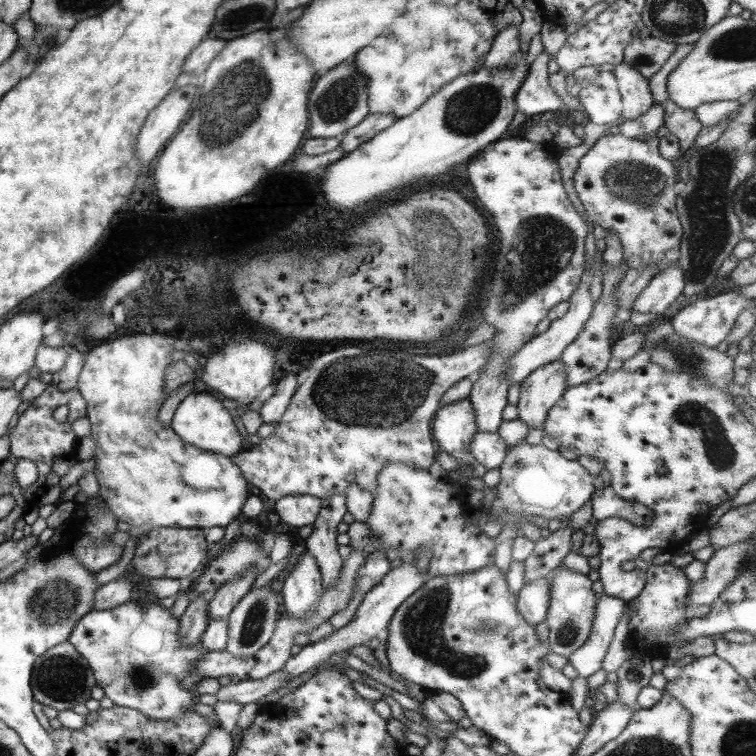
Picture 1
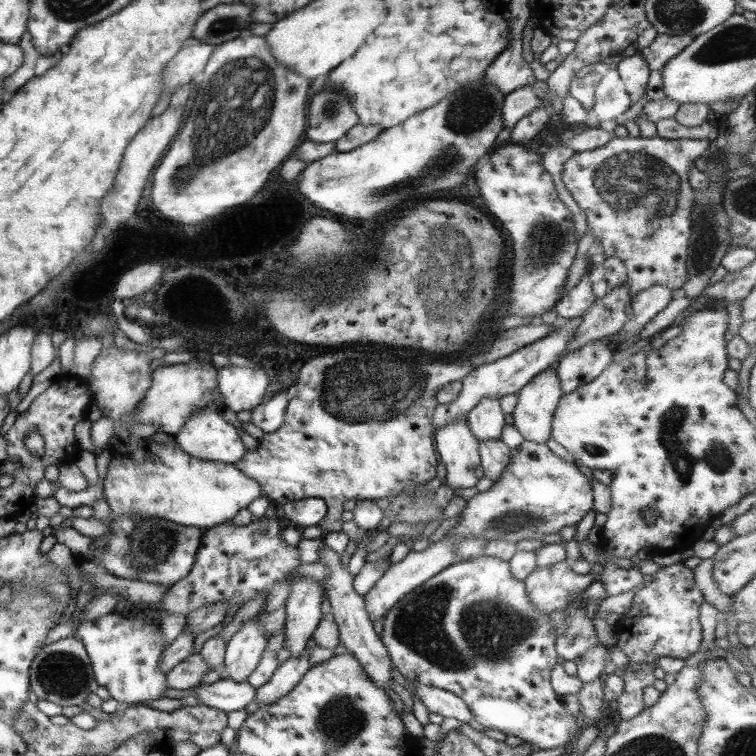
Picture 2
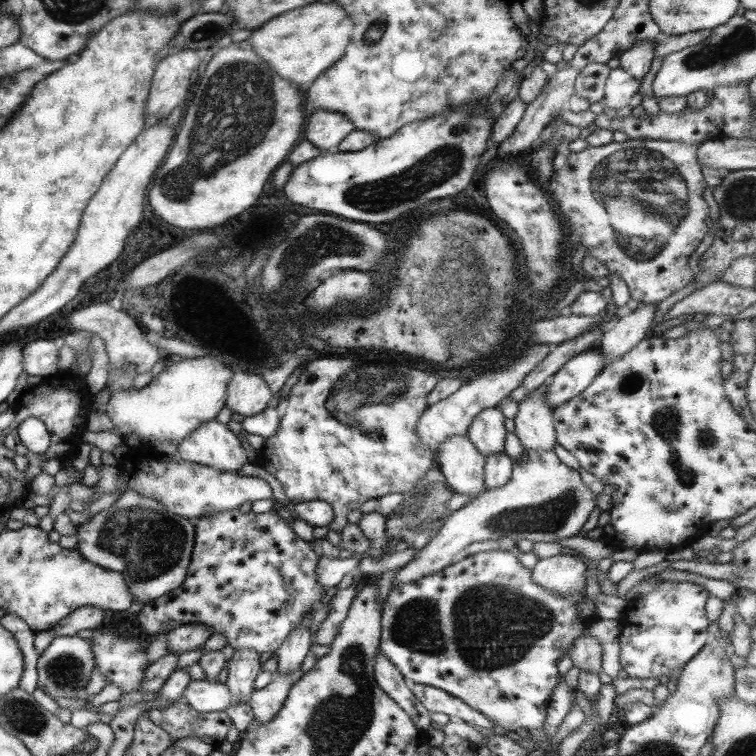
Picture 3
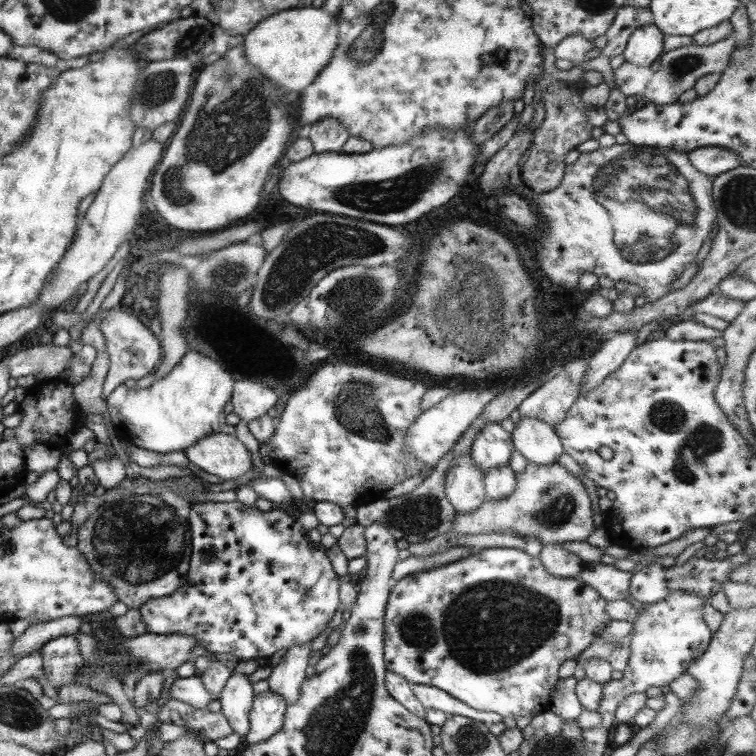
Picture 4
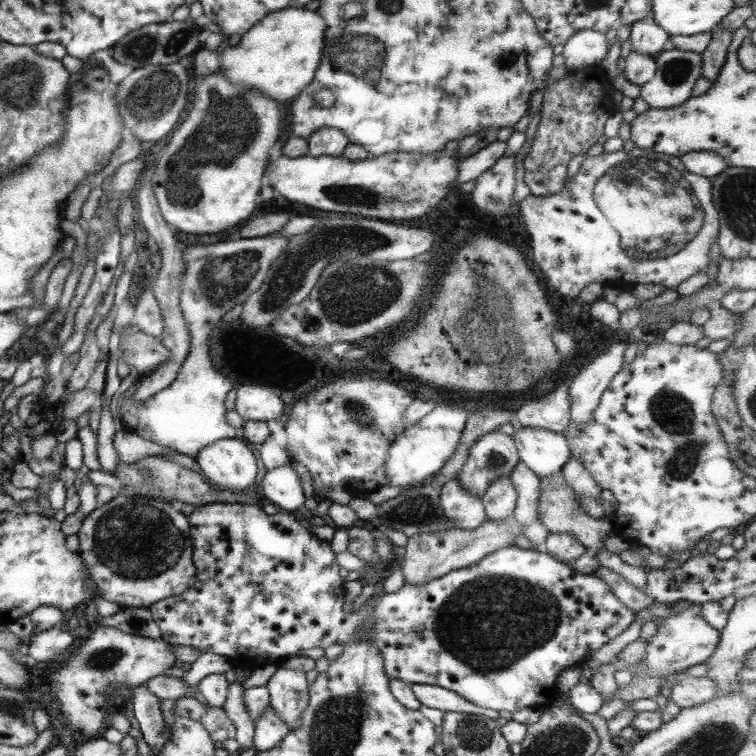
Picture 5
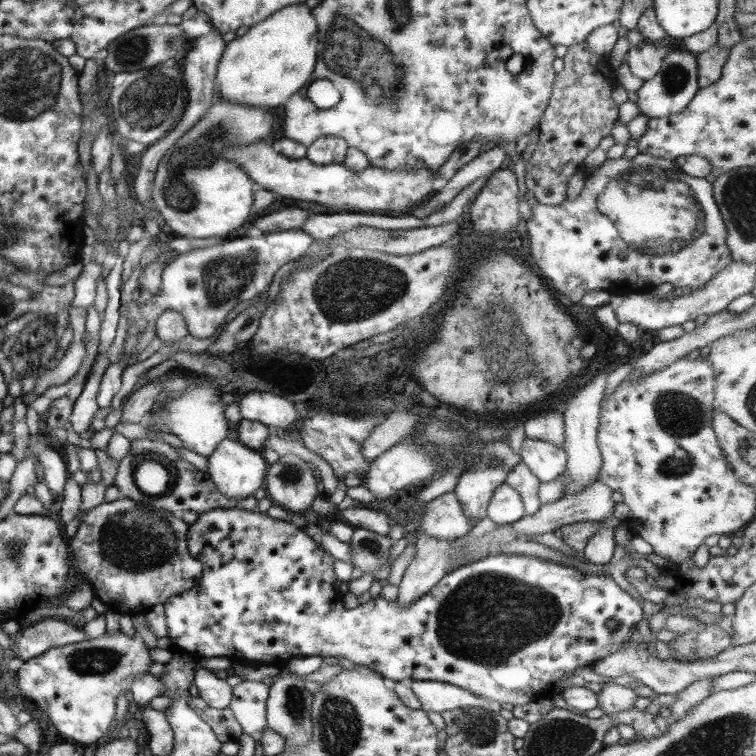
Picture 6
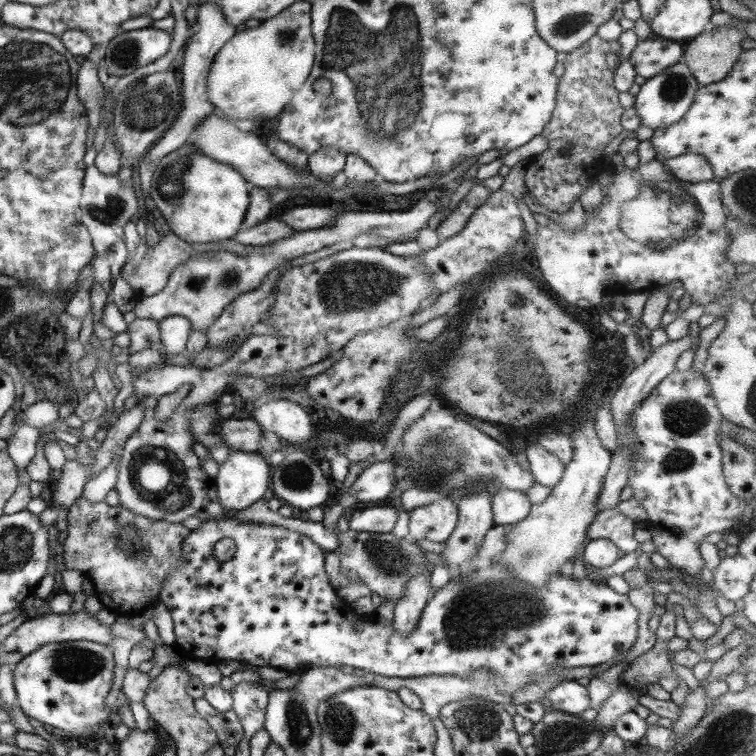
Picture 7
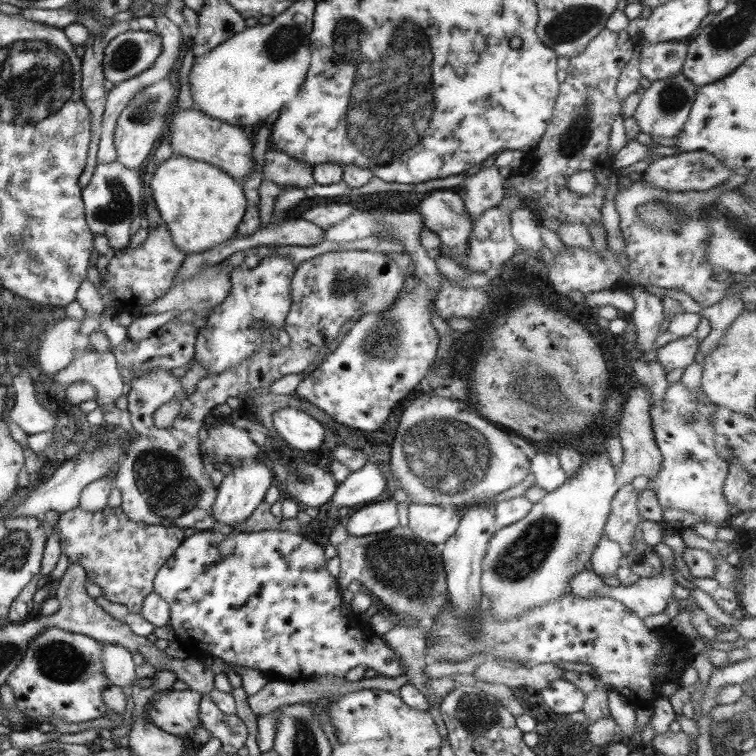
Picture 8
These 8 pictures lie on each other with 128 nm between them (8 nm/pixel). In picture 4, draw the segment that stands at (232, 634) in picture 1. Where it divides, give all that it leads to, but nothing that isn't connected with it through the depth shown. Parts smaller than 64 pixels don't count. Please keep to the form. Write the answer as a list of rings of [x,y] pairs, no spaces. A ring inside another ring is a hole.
[[[230,673],[218,694],[221,714],[239,737],[247,734],[250,711],[254,692],[248,674]]]

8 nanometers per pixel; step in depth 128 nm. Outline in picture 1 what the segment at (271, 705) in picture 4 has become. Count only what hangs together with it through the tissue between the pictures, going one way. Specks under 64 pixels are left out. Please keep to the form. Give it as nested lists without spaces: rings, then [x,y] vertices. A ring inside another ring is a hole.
[[[403,562],[399,567],[391,567],[384,577],[380,578],[379,582],[372,586],[368,592],[365,592],[354,615],[344,627],[333,631],[324,639],[303,645],[296,655],[286,660],[283,668],[281,668],[286,674],[286,680],[280,687],[283,687],[292,678],[303,674],[303,672],[311,671],[318,667],[319,664],[327,662],[331,654],[340,653],[344,655],[348,648],[367,645],[371,638],[383,635],[397,607],[423,584],[421,576],[424,574],[426,574],[426,569],[419,573],[419,569],[414,567],[413,562]]]

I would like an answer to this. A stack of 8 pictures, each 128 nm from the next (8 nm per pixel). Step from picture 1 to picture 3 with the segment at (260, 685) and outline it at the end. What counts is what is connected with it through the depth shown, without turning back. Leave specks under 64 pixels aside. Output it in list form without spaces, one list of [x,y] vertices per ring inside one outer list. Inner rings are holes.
[[[190,680],[181,699],[199,712],[223,711],[234,702],[231,691],[218,681]]]

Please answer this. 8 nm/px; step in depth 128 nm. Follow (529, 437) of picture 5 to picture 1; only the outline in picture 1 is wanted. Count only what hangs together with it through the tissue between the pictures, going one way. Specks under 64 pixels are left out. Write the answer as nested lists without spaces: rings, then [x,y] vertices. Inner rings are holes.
[[[559,360],[551,361],[545,366],[533,369],[521,382],[520,382],[520,395],[518,404],[517,420],[523,422],[529,428],[540,428],[549,408],[561,398],[563,391],[566,389],[566,366]]]

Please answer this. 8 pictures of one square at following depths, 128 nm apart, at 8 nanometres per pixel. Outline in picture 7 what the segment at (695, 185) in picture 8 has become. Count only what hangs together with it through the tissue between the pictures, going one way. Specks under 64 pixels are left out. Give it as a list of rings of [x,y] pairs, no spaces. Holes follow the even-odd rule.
[[[680,154],[662,162],[665,168],[677,179],[688,182],[713,180],[713,171],[707,159],[700,154]]]

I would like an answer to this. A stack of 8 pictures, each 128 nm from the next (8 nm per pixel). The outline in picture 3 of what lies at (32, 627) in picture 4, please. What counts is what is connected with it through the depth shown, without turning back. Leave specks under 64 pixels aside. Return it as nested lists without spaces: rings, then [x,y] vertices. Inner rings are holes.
[[[82,606],[70,612],[55,626],[48,628],[53,630],[56,636],[75,635],[78,630],[96,629],[101,626],[104,610],[97,607]]]

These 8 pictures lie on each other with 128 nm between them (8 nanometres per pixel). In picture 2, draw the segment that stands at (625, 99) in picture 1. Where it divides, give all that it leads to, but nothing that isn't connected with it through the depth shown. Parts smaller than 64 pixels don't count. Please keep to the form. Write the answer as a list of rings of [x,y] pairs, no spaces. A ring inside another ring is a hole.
[[[639,53],[628,56],[618,63],[617,73],[619,73],[619,78],[631,101],[631,105],[639,102],[645,94],[650,74],[645,60],[640,57]]]

